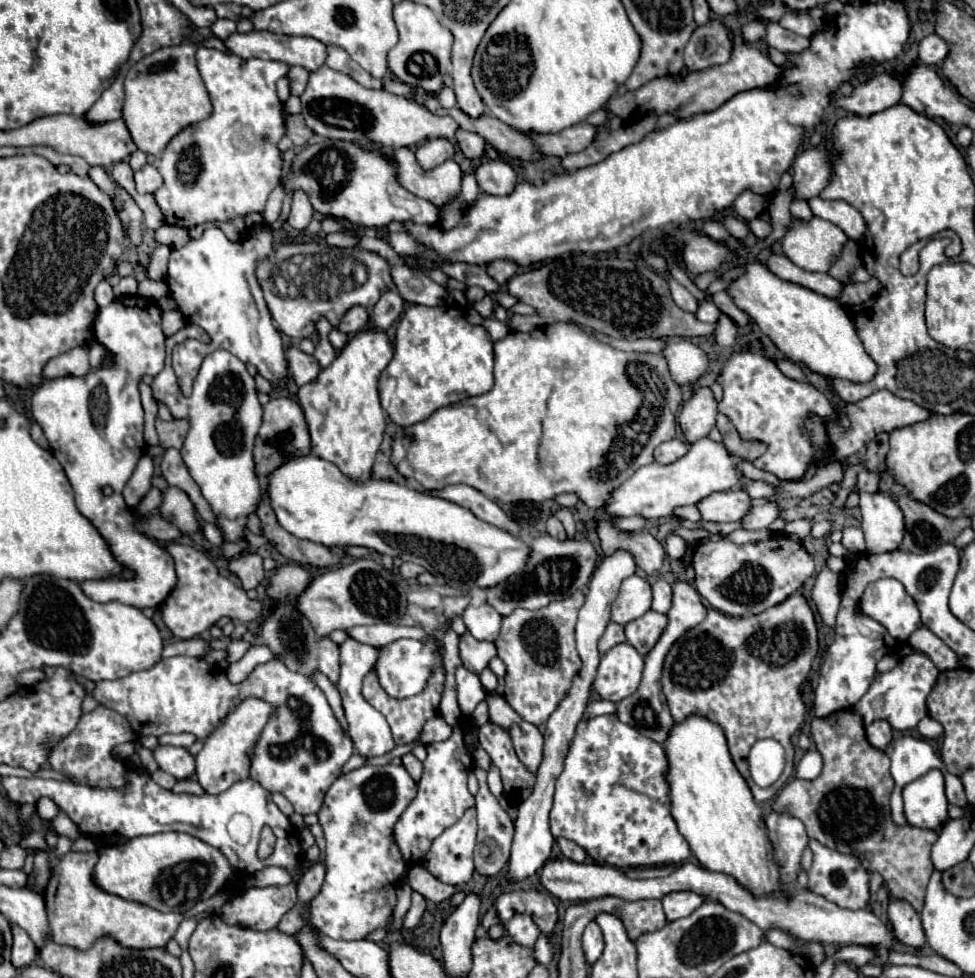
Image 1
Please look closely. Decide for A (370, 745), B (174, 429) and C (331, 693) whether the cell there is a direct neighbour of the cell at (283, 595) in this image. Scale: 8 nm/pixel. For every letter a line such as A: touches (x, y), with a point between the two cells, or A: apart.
A: touches (339, 665)
B: apart
C: touches (325, 676)

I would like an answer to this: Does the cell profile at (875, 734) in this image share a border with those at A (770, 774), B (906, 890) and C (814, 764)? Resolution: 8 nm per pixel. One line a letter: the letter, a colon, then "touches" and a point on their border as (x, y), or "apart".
A: apart
B: touches (870, 742)
C: apart

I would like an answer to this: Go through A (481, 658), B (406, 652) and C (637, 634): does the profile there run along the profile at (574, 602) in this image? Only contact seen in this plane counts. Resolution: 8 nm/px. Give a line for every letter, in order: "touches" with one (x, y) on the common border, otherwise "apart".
A: touches (495, 648)
B: apart
C: apart

